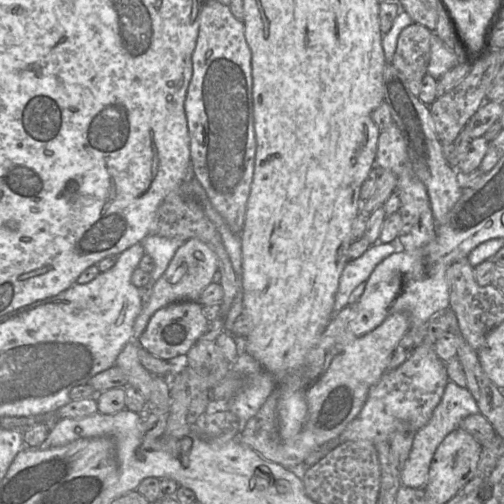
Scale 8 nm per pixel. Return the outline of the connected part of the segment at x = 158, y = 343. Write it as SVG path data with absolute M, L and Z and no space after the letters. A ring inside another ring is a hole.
M178 301L157 310L150 318L138 344L152 355L166 361L185 359L185 355L206 332L209 321L203 314L203 306L196 301Z

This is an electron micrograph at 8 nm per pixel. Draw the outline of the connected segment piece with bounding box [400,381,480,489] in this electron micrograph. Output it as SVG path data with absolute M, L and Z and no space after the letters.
M452 381L446 384L439 404L434 409L429 421L415 432L409 456L401 470L402 486L411 488L425 488L428 480L429 468L436 449L443 439L468 416L480 413L479 407L467 387L460 387Z

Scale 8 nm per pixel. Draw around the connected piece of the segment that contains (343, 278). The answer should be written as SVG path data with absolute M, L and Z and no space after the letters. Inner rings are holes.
M377 243L371 245L359 258L349 260L339 279L335 296L333 313L339 312L349 305L349 296L362 282L366 282L375 267L389 255L395 253L392 243Z

